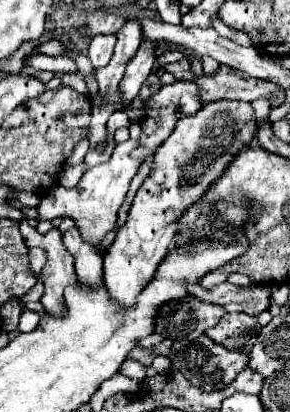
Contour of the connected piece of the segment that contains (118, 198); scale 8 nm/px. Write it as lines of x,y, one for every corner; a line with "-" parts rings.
127,140
117,144
117,148
113,150
111,158
95,168
89,168
83,178
79,180
79,184
75,188
63,188
63,186
55,186
51,188
39,202
37,210
41,220
55,220
55,218
73,218
83,240
89,244
99,242
109,230
115,228
117,222
117,210
121,208
125,194
129,190
129,184
133,180
133,176
139,172
141,162
137,162
131,154
137,148
139,140

